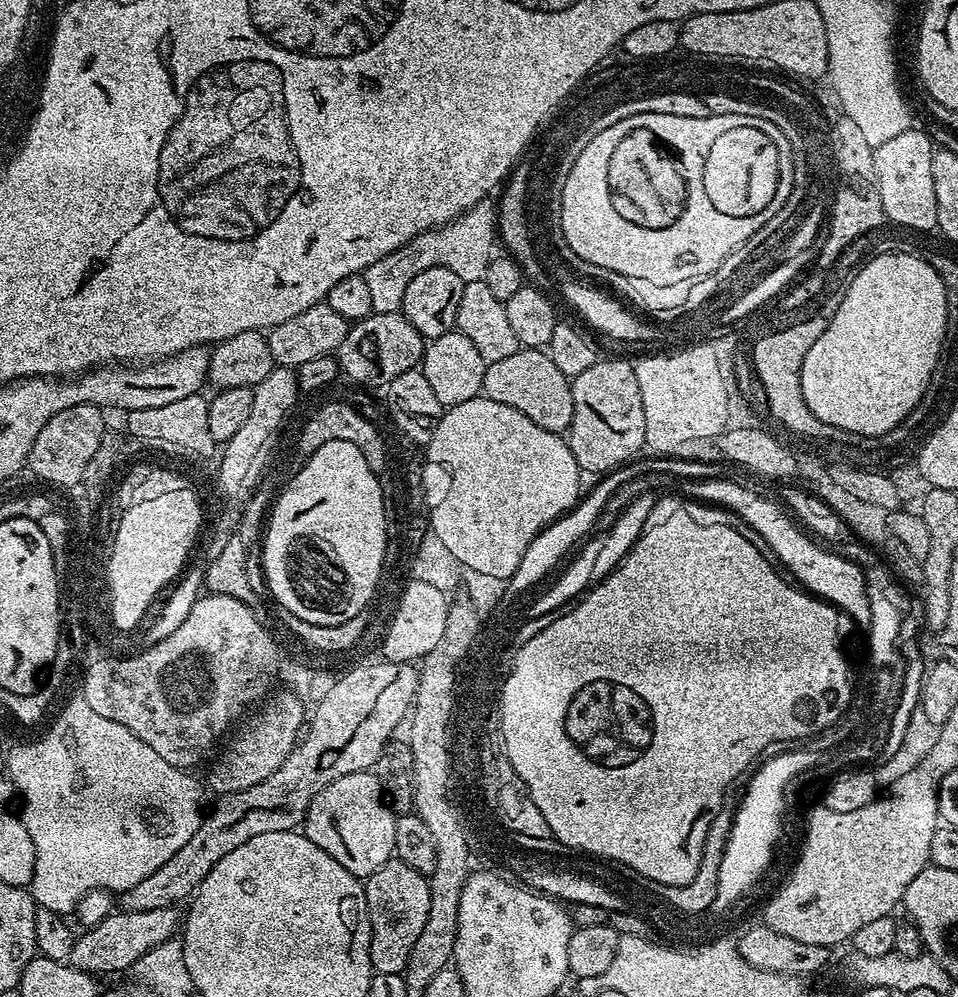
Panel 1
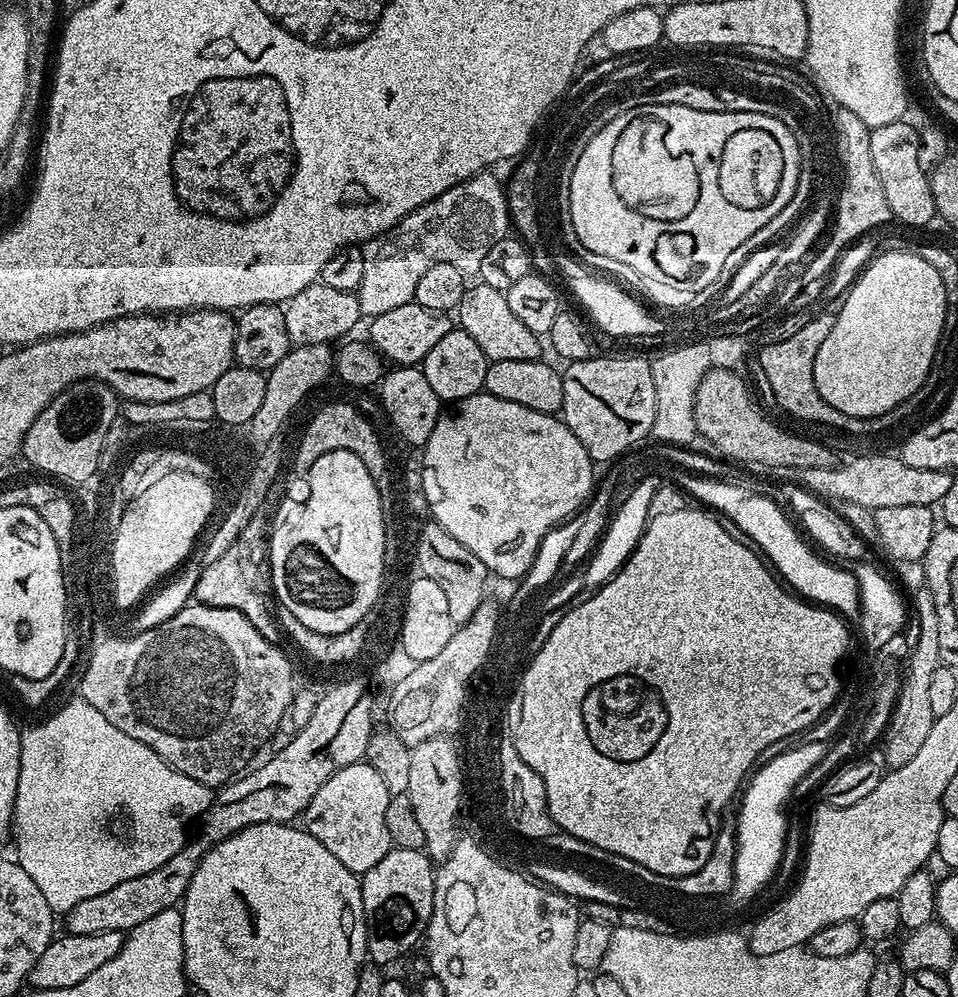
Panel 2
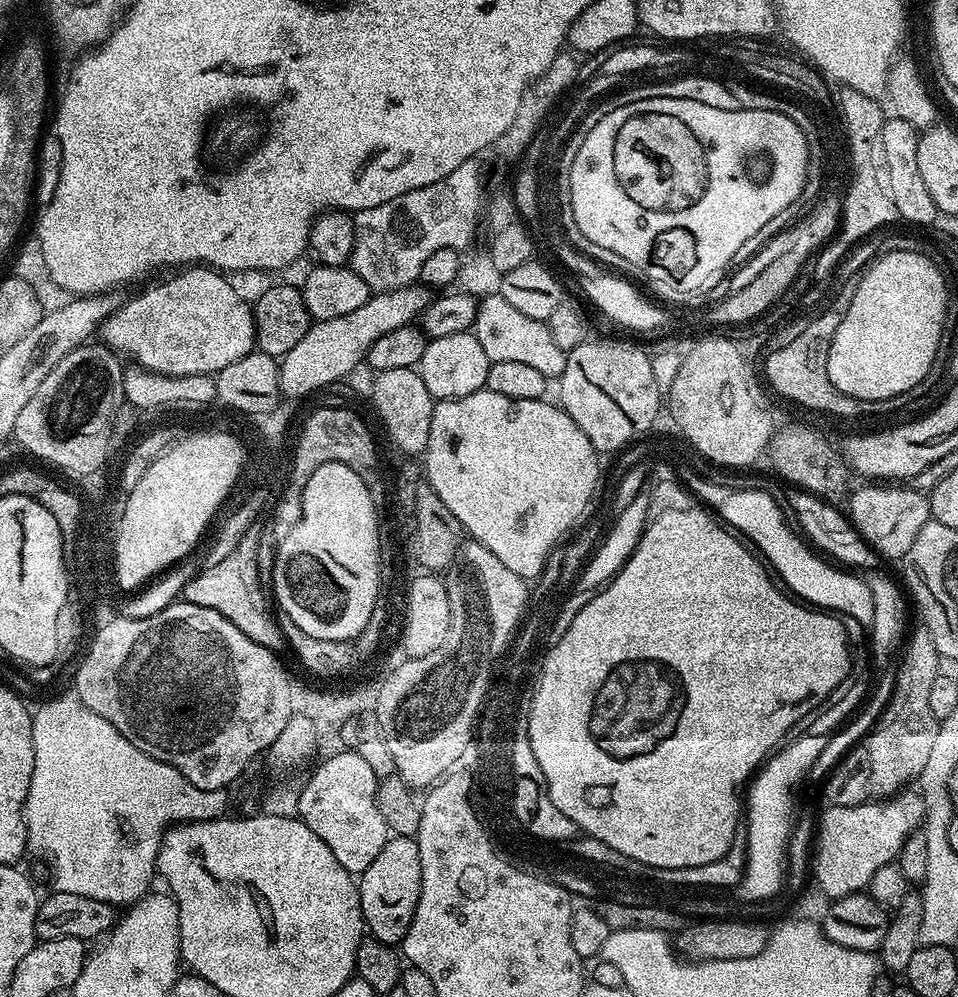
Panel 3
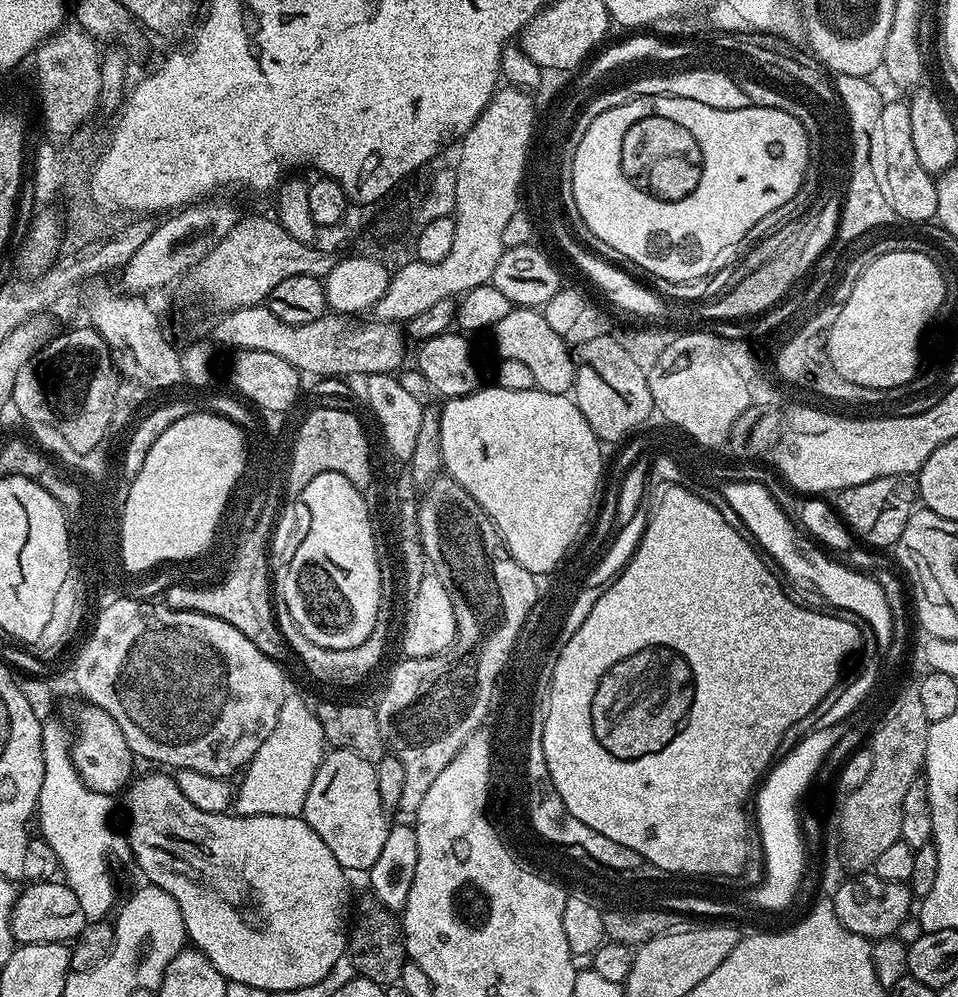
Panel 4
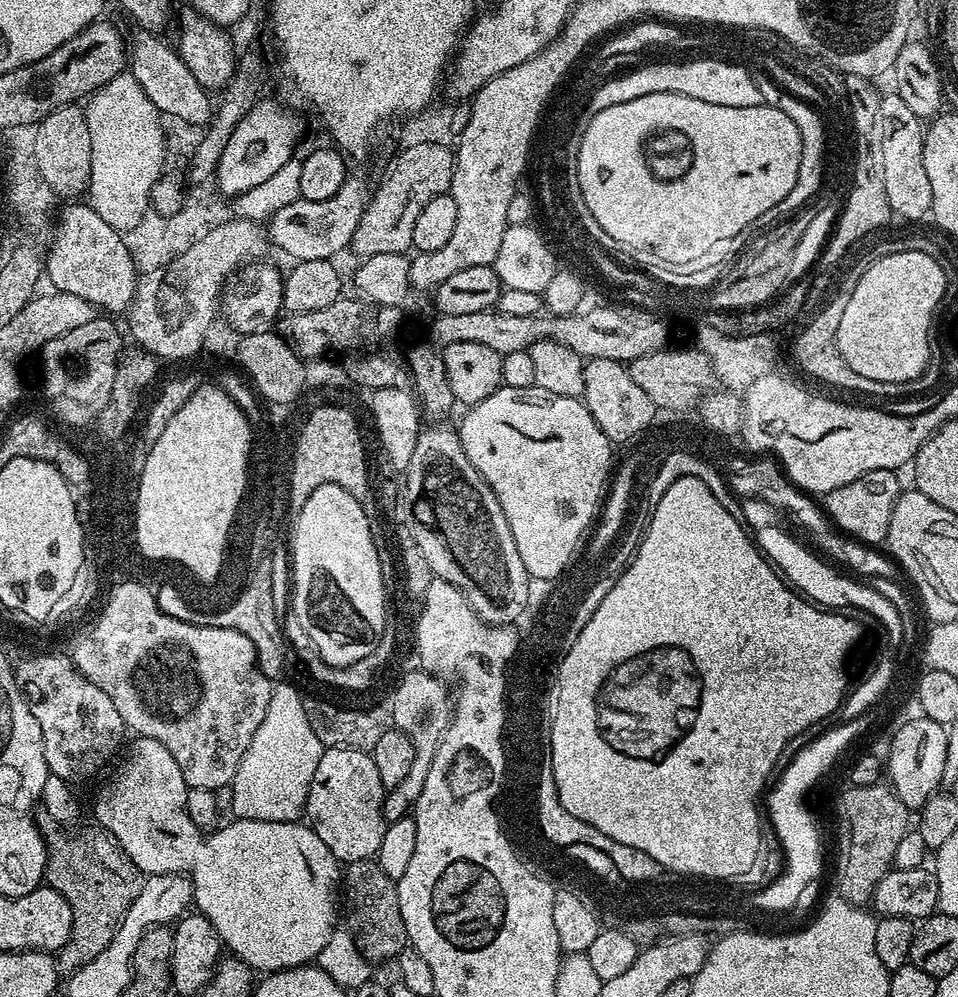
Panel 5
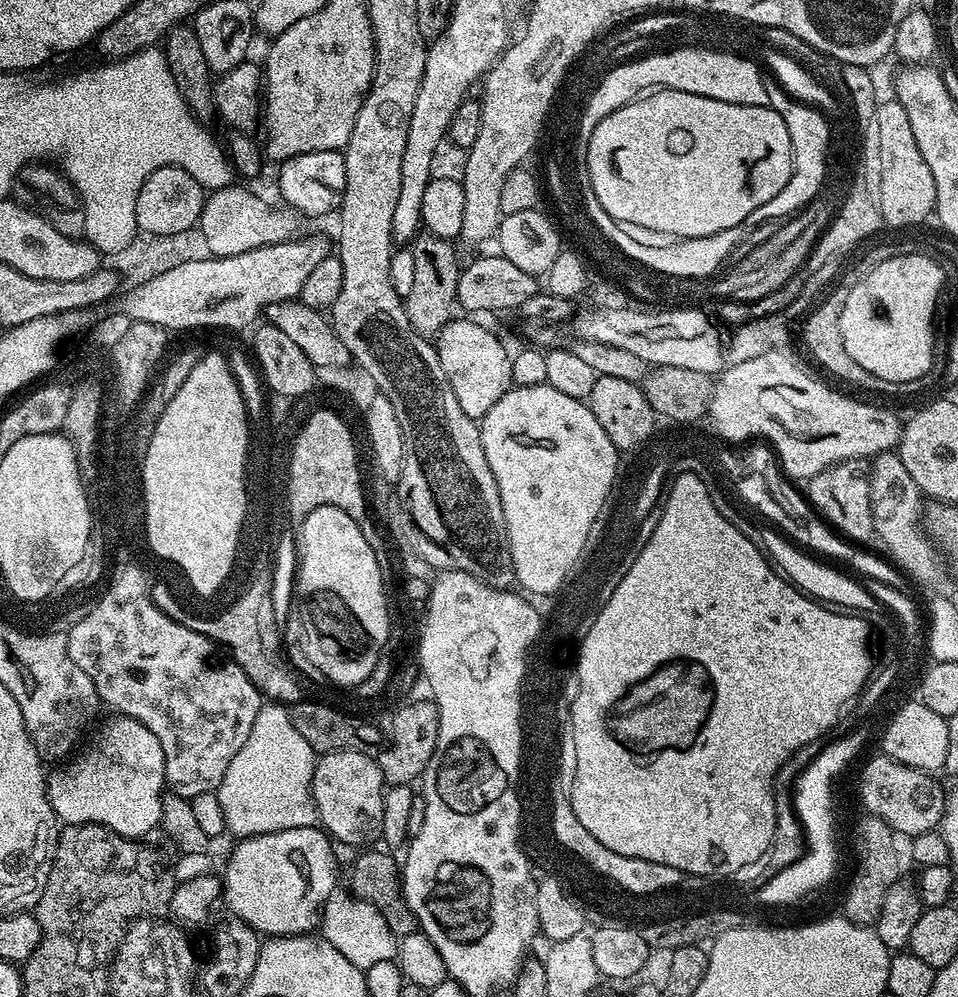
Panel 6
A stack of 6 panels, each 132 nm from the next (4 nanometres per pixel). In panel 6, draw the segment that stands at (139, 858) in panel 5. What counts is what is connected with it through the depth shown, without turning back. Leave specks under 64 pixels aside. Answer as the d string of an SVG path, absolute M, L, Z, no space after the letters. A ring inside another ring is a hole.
M117 715L96 736L96 741L79 754L73 755L67 762L47 773L46 791L48 801L54 810L57 820L61 825L71 826L73 824L101 824L109 828L111 832L117 832L120 836L129 838L144 838L151 828L161 827L163 798L166 793L164 783L164 771L166 762L162 754L162 742L129 716ZM319 827L295 828L271 832L261 836L241 839L240 844L228 856L228 865L222 871L222 900L228 903L228 912L259 932L261 937L306 936L315 933L320 926L320 914L332 892L337 891L336 852L327 832Z

